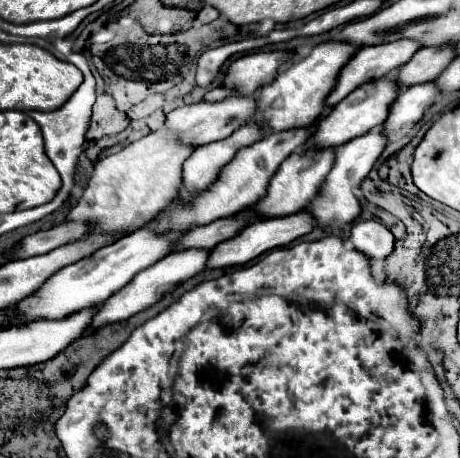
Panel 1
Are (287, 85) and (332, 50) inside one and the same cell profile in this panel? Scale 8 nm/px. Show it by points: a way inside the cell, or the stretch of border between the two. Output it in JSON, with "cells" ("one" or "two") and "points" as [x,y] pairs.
{"cells":"one","points":[[288,78],[327,70]]}

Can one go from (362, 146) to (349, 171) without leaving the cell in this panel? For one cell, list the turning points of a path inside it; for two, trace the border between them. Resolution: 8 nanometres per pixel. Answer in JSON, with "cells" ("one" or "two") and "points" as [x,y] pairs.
{"cells":"one","points":[[367,157]]}

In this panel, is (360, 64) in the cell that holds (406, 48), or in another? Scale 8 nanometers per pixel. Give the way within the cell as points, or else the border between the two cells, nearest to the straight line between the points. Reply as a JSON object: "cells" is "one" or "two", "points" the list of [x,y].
{"cells":"one","points":[[366,63]]}

